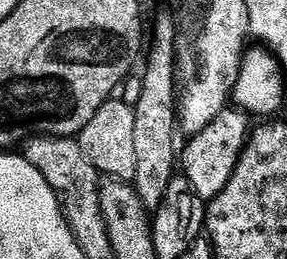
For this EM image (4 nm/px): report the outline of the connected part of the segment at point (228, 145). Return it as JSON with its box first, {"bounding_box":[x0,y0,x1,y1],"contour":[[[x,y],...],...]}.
{"bounding_box":[178,108,254,203],"contour":[[[239,108],[223,109],[218,119],[210,123],[210,127],[195,134],[189,140],[192,142],[185,149],[183,146],[178,157],[179,164],[182,166],[182,176],[188,180],[190,187],[194,187],[194,191],[198,191],[198,195],[205,203],[213,201],[226,187],[226,183],[230,183],[234,175],[234,167],[238,167],[238,159],[254,128],[253,122],[248,121],[251,121],[249,114]]]}

